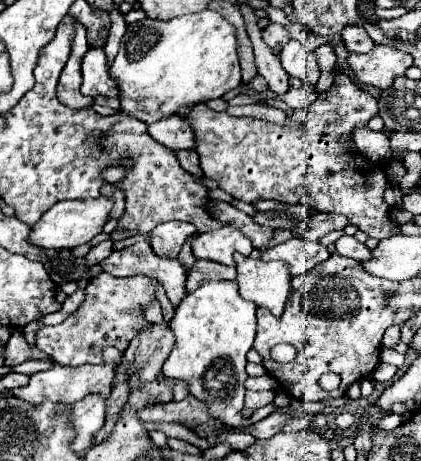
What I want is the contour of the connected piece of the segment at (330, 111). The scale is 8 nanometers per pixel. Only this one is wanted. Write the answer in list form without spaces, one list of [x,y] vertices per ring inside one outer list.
[[[334,72],[334,88],[326,94],[320,94],[316,102],[312,102],[308,110],[308,120],[302,128],[284,128],[258,118],[230,116],[228,112],[214,112],[206,104],[196,104],[186,120],[196,132],[196,152],[200,156],[200,168],[206,178],[212,178],[220,184],[222,190],[232,194],[236,200],[254,204],[258,200],[276,200],[284,206],[306,204],[316,208],[318,212],[342,214],[350,220],[350,224],[358,226],[370,238],[384,240],[398,234],[400,226],[390,222],[390,206],[384,202],[384,190],[388,184],[384,168],[376,170],[376,166],[356,154],[352,142],[340,142],[340,136],[350,136],[356,126],[366,126],[366,122],[378,112],[376,100],[362,92],[348,76]]]

